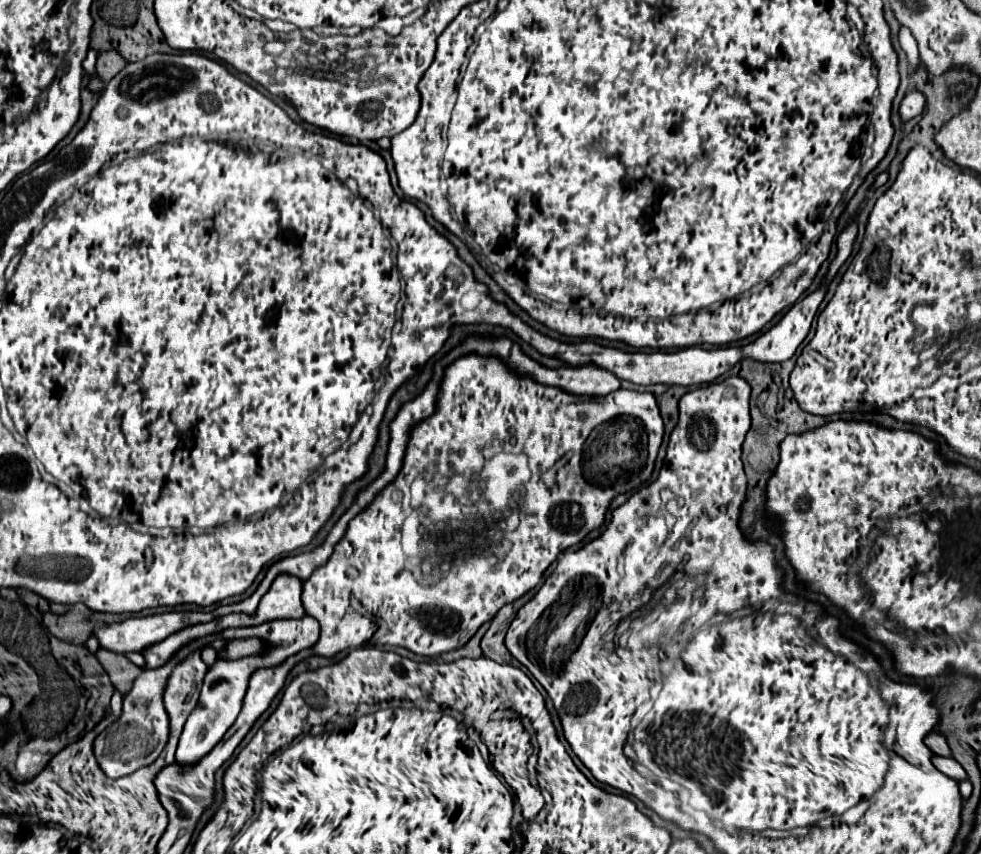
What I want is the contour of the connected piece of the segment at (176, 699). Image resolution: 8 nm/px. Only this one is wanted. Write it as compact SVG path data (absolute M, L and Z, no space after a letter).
M191 653L187 659L175 665L167 689L163 695L163 705L169 715L169 739L161 755L155 763L167 765L175 761L175 749L181 735L181 729L189 717L189 713L197 705L197 697L201 691L201 675L205 675L205 663L201 661L199 653Z

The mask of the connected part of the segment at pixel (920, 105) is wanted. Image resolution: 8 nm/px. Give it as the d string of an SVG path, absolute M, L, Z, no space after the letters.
M909 91L909 93L903 97L901 105L899 105L901 121L905 123L905 121L909 121L911 117L921 115L923 109L925 109L925 97L923 97L919 91Z

